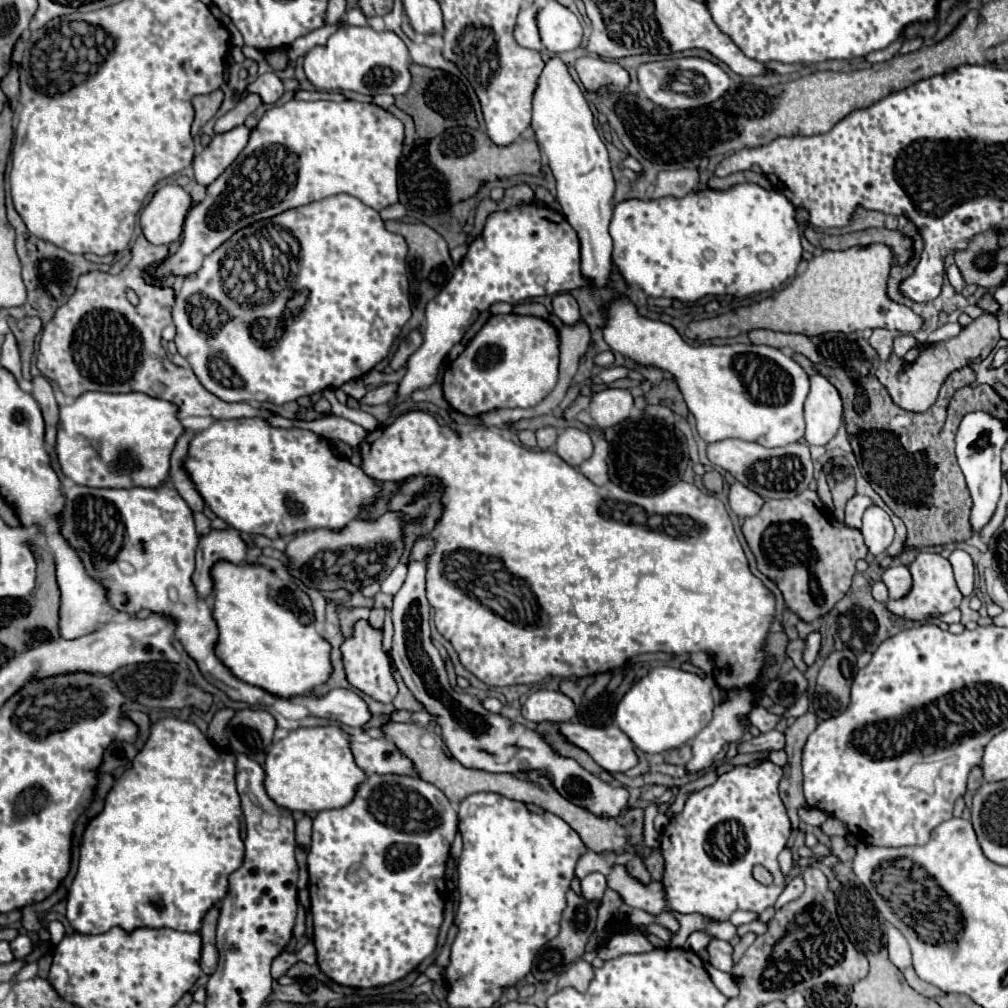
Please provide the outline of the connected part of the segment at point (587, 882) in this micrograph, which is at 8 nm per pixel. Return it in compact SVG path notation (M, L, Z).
M597 871L585 875L581 879L581 889L583 889L583 897L587 901L599 901L605 891L605 875L597 873Z

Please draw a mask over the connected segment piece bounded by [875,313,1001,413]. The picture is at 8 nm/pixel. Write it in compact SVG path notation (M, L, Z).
M987 313L987 315L981 315L979 319L975 319L971 325L967 325L957 337L941 341L941 343L933 343L933 345L923 345L917 359L909 367L903 369L905 353L909 349L917 347L919 343L911 335L899 335L893 341L891 357L887 361L879 363L879 367L875 369L875 375L887 387L895 405L899 405L901 409L907 409L907 411L917 411L917 413L927 411L935 403L939 387L943 385L947 375L977 359L985 359L989 355L989 351L997 345L999 339L1001 339L1001 335L999 335L999 327L997 327L997 317Z

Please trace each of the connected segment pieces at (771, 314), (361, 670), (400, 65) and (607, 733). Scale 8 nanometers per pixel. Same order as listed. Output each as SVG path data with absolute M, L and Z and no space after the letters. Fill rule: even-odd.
M887 245L851 247L845 251L823 251L807 263L807 269L797 275L783 291L769 299L729 311L719 317L693 321L687 325L685 335L691 341L709 341L715 337L735 337L753 329L773 329L783 333L821 335L829 331L863 331L867 327L885 327L901 333L915 333L923 327L921 315L913 313L907 305L893 301L887 295L887 277L893 265L893 251Z
M357 621L353 637L341 645L341 653L343 653L343 663L345 663L349 683L355 689L371 695L373 699L377 699L381 703L391 703L397 695L397 685L391 675L391 665L383 651L381 637L383 637L383 633L379 629L373 629L367 621Z
M339 27L325 45L313 47L303 63L307 79L321 91L357 91L363 95L401 95L411 85L409 51L393 31L373 31L365 27Z
M561 723L559 729L567 741L585 749L609 773L629 771L639 761L635 745L617 725L589 727L581 723Z

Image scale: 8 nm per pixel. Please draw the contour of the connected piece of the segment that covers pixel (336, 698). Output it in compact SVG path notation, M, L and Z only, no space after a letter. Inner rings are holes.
M333 689L325 697L295 697L295 703L305 703L315 717L327 717L351 727L363 727L373 717L367 703L351 689Z

